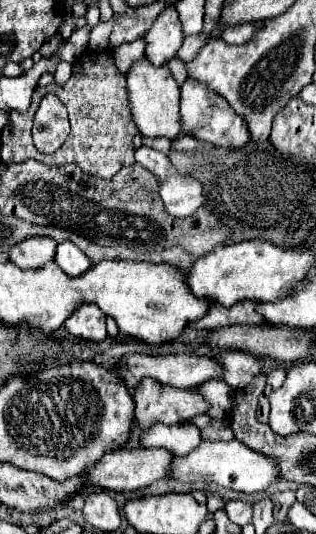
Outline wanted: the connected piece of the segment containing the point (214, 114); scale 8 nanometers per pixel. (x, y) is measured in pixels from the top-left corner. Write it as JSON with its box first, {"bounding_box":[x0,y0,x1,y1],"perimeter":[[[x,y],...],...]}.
{"bounding_box":[180,80,250,150],"perimeter":[[[186,80],[180,90],[182,90],[180,116],[184,122],[186,134],[190,134],[202,142],[208,142],[208,144],[214,144],[220,148],[230,148],[230,150],[240,150],[248,144],[250,132],[246,128],[244,118],[236,116],[234,110],[228,106],[228,102],[220,94],[214,94],[208,86],[202,86],[200,82],[190,82],[190,80]]]}

